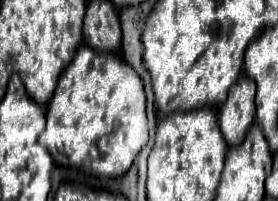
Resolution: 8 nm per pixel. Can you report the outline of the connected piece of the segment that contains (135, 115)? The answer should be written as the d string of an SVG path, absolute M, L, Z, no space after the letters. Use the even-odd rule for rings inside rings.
M82 45L76 51L72 63L62 73L56 93L46 107L48 121L38 141L50 151L50 155L58 165L64 167L74 165L90 177L116 179L130 169L138 153L148 143L148 125L146 125L144 107L146 107L146 97L138 73L134 73L134 69L130 69L130 65L126 65L118 55L102 57L102 53L94 53L94 49L86 49L86 45Z

